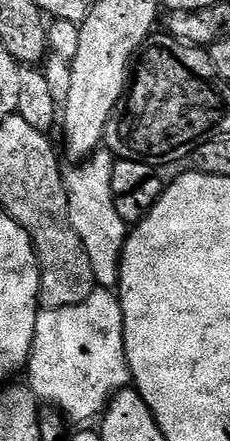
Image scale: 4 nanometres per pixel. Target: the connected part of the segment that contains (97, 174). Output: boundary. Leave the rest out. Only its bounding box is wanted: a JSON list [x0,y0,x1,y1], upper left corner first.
[28,147,132,423]

